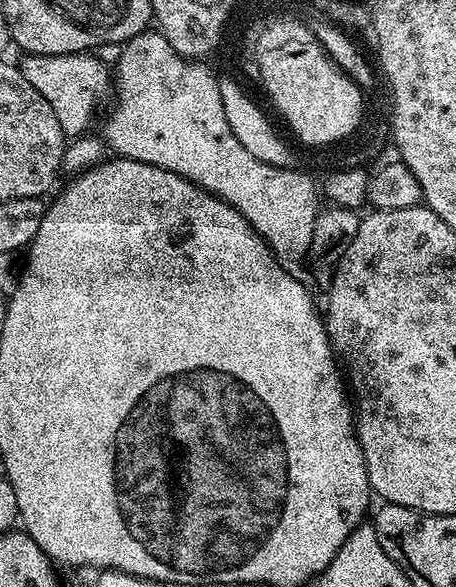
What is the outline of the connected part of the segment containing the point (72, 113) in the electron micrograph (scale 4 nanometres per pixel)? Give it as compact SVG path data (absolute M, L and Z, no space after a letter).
M80 53L77 55L28 55L24 54L22 56L23 60L18 60L17 66L20 71L22 71L24 77L29 81L29 85L33 85L33 89L37 89L37 93L41 93L41 97L45 97L45 101L49 101L50 107L53 109L53 113L57 116L57 122L61 125L61 129L63 130L64 136L67 137L79 137L84 134L88 130L87 127L91 123L91 118L95 115L95 106L98 105L99 102L102 101L103 98L108 98L109 92L113 87L113 75L109 70L108 64L103 63L100 60L94 58L91 53Z

